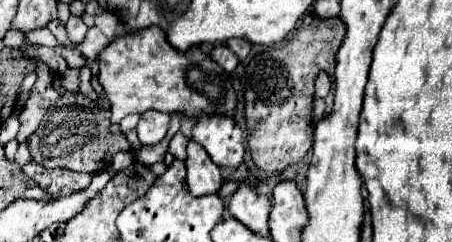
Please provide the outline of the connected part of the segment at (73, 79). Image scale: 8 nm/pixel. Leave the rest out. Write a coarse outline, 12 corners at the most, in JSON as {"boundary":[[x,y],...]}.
{"boundary":[[67,68],[61,84],[67,92],[79,90],[79,70]]}

